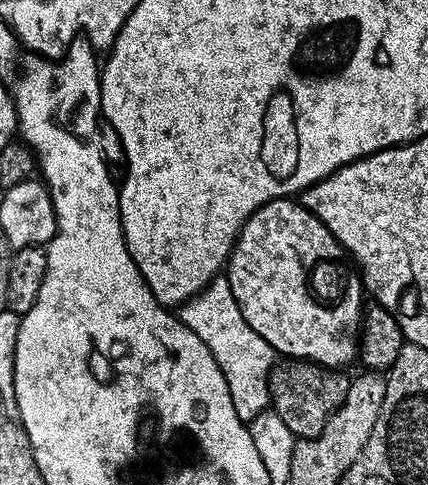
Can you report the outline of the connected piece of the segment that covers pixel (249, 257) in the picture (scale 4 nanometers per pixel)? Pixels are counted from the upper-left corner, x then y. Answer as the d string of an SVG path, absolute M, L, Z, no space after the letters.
M276 198L258 207L244 221L226 263L226 277L246 324L270 344L277 355L288 360L316 362L320 366L348 368L358 358L362 315L366 310L362 279L355 269L344 274L346 255L338 240L309 210L292 198Z

